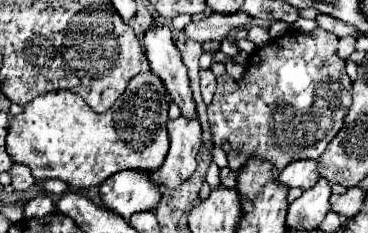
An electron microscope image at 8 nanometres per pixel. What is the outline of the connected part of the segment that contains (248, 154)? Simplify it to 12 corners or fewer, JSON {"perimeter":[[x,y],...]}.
{"perimeter":[[316,27],[218,77],[212,143],[238,175],[318,159],[352,81]]}

